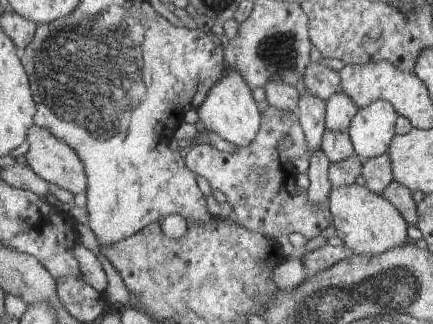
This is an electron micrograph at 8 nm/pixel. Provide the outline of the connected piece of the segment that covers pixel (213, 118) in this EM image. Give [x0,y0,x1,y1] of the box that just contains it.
[198,65,263,146]

